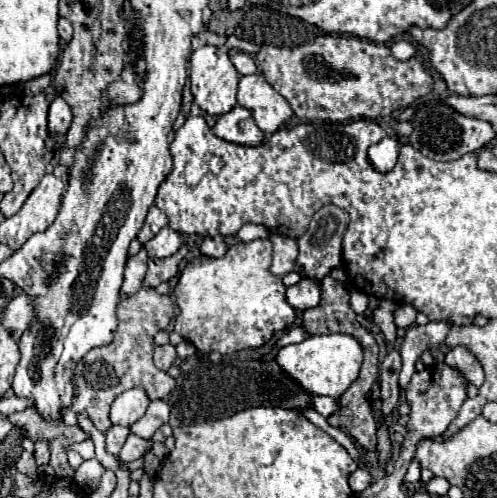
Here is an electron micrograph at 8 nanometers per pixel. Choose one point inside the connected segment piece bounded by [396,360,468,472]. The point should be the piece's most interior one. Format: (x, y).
(435, 394)

